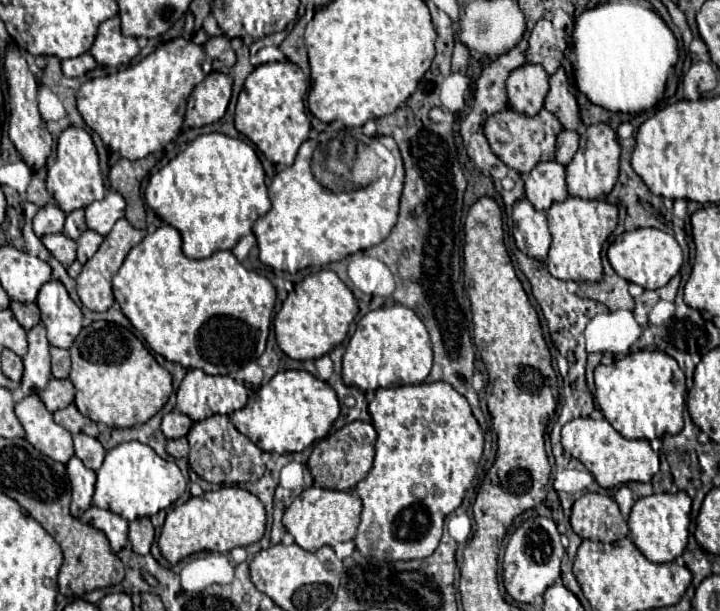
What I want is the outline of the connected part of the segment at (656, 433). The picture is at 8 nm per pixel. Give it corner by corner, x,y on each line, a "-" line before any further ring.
637,351
595,369
595,401
605,419
625,439
655,439
665,433
681,433
685,409
685,373
663,351

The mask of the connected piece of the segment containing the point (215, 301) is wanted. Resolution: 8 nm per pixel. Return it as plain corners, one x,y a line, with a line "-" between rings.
161,225
155,233
149,233
129,251
121,269
113,277
113,293
125,317
145,337
147,345
155,353
163,355
167,361
183,365
185,369
197,367
209,375
229,375
249,359
259,359
265,351
265,341
271,329
271,315
275,309
275,287
267,277
245,269
231,251
215,251
203,261
187,259
181,251
181,235
171,225

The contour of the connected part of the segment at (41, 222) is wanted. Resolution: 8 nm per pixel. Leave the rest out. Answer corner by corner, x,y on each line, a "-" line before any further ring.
49,201
47,205
43,205
39,209
39,213
35,215
33,219
33,229
39,237
47,235
47,233
59,233
63,231
63,223
65,223
65,213
63,209
55,203
55,201

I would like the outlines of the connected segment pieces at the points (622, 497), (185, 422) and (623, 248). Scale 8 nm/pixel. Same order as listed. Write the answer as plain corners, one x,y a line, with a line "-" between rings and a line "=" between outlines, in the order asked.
619,487
619,491
615,493
615,501
619,503
619,507
621,507
621,511
623,511
623,515
629,515
629,511
631,511
631,505
633,505
633,493
631,493
631,489
629,487
=
173,409
173,411
163,415
161,431
165,433
167,439
179,439
179,437
185,437
189,433
191,425
193,425
193,421
187,415
183,415
177,409
=
633,229
619,235
607,249
607,259
619,277
629,283
637,283
643,289
659,289
669,283
671,277
679,273
681,267
681,247
673,235
661,229

